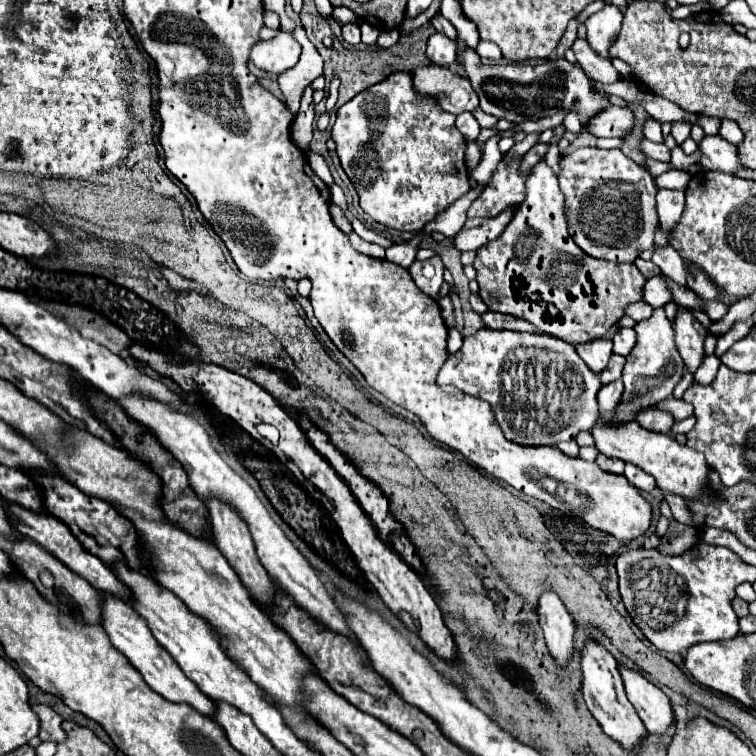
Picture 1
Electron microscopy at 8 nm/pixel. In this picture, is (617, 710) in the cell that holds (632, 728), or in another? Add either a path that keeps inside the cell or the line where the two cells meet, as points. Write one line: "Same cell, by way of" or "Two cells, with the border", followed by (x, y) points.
Same cell, by way of (622, 719)

